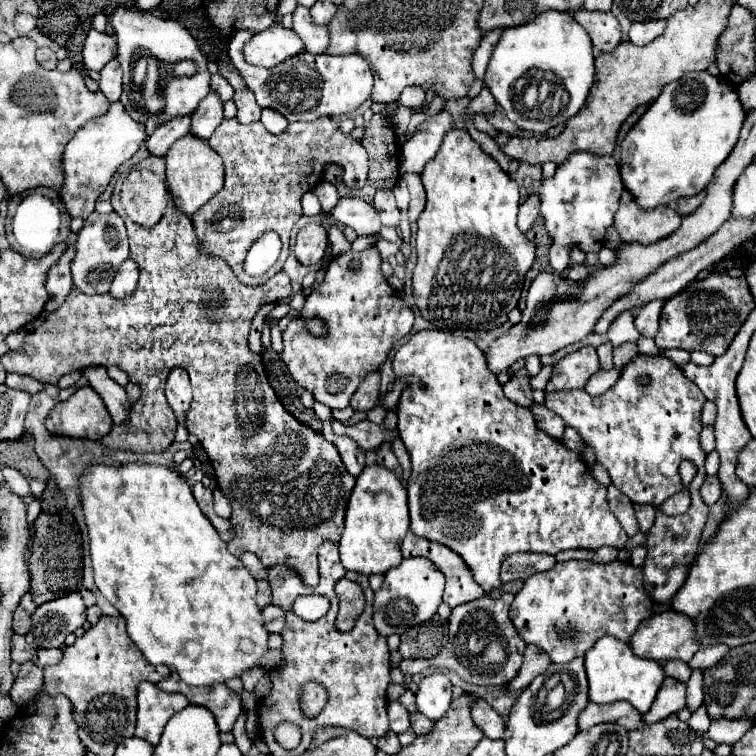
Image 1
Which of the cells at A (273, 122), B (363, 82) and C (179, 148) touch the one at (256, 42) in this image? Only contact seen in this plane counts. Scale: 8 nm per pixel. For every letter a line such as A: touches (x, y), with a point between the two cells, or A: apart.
A: apart
B: touches (262, 66)
C: apart

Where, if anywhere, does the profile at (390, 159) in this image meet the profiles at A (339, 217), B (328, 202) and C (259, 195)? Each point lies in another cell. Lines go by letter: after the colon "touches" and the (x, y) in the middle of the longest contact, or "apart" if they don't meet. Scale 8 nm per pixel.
A: touches (357, 198)
B: touches (333, 186)
C: touches (325, 165)

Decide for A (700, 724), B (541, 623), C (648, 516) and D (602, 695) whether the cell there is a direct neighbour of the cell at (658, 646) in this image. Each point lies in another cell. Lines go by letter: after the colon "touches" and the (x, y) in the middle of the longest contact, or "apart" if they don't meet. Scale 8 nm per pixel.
A: apart
B: touches (638, 627)
C: apart
D: touches (642, 657)

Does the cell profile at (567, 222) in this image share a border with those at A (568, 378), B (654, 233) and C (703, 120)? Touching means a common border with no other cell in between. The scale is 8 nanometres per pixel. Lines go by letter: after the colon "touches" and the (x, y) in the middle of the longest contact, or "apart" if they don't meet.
A: apart
B: touches (615, 213)
C: touches (620, 174)

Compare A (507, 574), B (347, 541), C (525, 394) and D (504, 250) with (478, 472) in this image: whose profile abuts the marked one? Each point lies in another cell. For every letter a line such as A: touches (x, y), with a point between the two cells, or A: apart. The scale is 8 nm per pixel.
A: touches (520, 552)
B: touches (407, 505)
C: touches (510, 399)
D: touches (445, 330)

